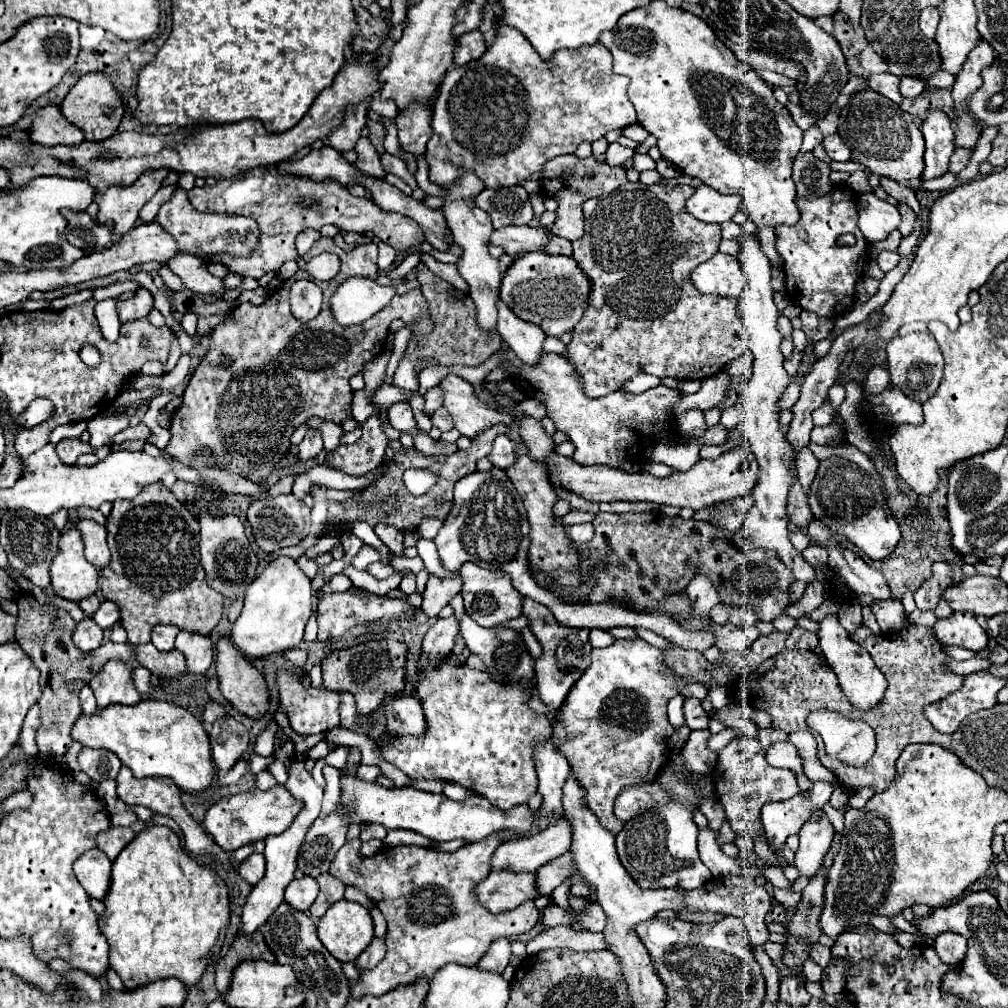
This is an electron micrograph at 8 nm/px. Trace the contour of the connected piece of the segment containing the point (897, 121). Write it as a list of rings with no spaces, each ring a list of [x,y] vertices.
[[[866,88],[850,96],[850,102],[840,110],[838,136],[852,150],[850,160],[866,166],[868,172],[896,182],[920,178],[924,170],[924,138],[912,116],[892,100]]]

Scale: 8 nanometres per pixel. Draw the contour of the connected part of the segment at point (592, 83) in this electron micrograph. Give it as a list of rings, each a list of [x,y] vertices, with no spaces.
[[[496,24],[496,40],[494,40],[492,48],[488,48],[484,52],[484,56],[480,56],[478,60],[464,64],[464,66],[458,66],[458,68],[452,68],[440,84],[440,94],[438,94],[434,108],[432,108],[434,136],[430,138],[428,150],[426,150],[426,162],[430,168],[430,182],[440,186],[440,188],[450,188],[460,178],[462,170],[476,174],[484,182],[486,188],[516,186],[524,180],[530,180],[532,174],[542,172],[542,168],[548,160],[552,160],[560,154],[574,154],[574,150],[578,148],[580,142],[594,142],[594,140],[604,138],[610,130],[622,130],[630,124],[636,124],[636,112],[634,112],[632,102],[626,98],[626,88],[628,88],[628,78],[612,72],[612,54],[602,44],[588,46],[588,50],[560,50],[560,54],[556,54],[556,58],[552,58],[552,62],[540,62],[540,56],[536,54],[536,50],[532,50],[532,46],[528,46],[528,40],[518,30]]]

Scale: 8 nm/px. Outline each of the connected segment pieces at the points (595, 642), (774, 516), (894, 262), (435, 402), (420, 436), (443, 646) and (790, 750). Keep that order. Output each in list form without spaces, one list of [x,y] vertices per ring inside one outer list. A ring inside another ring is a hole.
[[[600,628],[590,630],[590,644],[594,648],[604,648],[604,646],[610,646],[612,642],[614,642],[614,638],[606,630],[600,630]]]
[[[746,220],[742,224],[746,238],[740,242],[740,262],[742,268],[748,276],[748,288],[740,300],[740,316],[744,320],[746,332],[750,336],[750,350],[756,358],[754,362],[754,376],[749,380],[746,388],[739,388],[739,382],[733,378],[733,388],[739,395],[741,405],[744,406],[744,418],[742,424],[746,428],[746,440],[752,446],[752,452],[756,454],[756,460],[760,464],[760,474],[758,474],[758,484],[752,490],[754,496],[754,506],[746,514],[742,534],[746,536],[746,542],[754,550],[764,550],[776,554],[788,568],[794,570],[796,580],[802,582],[812,582],[816,576],[816,570],[800,556],[800,552],[792,546],[788,538],[788,512],[786,512],[786,500],[790,486],[796,476],[794,468],[794,450],[792,444],[786,440],[786,434],[780,430],[780,398],[788,384],[792,382],[790,376],[786,374],[782,362],[782,352],[780,352],[780,342],[782,336],[776,330],[776,320],[778,320],[778,310],[772,302],[772,288],[770,288],[770,260],[764,256],[760,250],[760,242],[754,238],[754,232],[758,230],[752,220]]]
[[[880,252],[878,254],[878,266],[882,268],[882,272],[890,272],[894,266],[898,266],[900,262],[900,254],[898,252]]]
[[[434,386],[430,388],[426,394],[424,394],[424,414],[426,416],[432,416],[440,406],[442,406],[442,400],[444,400],[444,394],[442,394],[442,388],[440,386]]]
[[[426,432],[414,434],[414,448],[422,454],[454,454],[458,448],[456,444],[448,444],[444,440],[432,440]]]
[[[454,616],[450,618],[438,618],[434,622],[434,626],[426,632],[424,636],[424,644],[422,644],[422,664],[428,666],[432,662],[438,662],[442,658],[446,658],[452,648],[454,648],[454,640],[458,636],[458,620]]]
[[[776,742],[766,750],[766,760],[776,768],[792,770],[794,774],[804,774],[804,764],[798,750],[790,742]]]

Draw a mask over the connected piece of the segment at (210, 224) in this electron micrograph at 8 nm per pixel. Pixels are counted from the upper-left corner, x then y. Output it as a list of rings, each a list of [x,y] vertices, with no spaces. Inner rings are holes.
[[[176,186],[176,194],[172,194],[170,202],[160,208],[156,222],[160,222],[160,226],[164,226],[164,230],[168,230],[176,238],[184,254],[248,254],[256,248],[258,242],[258,226],[252,218],[228,214],[200,214],[190,204],[188,194],[182,186]]]

